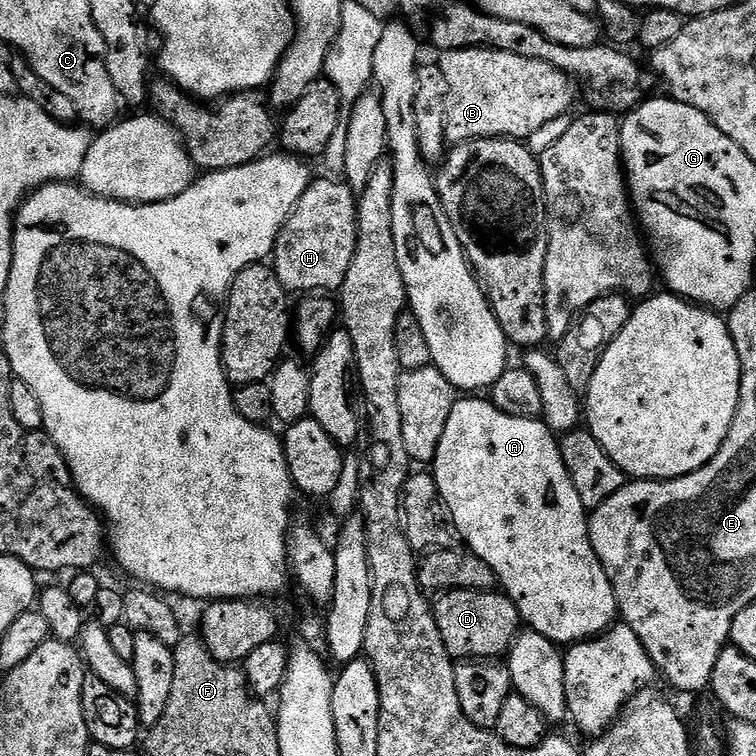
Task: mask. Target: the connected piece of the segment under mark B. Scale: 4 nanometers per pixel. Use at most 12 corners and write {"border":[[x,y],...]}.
{"border":[[463,48],[439,59],[449,145],[524,142],[573,111],[546,62]]}

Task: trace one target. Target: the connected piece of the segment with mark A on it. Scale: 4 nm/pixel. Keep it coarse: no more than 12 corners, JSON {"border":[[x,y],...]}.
{"border":[[460,398],[434,461],[453,529],[531,631],[618,620],[543,419]]}

